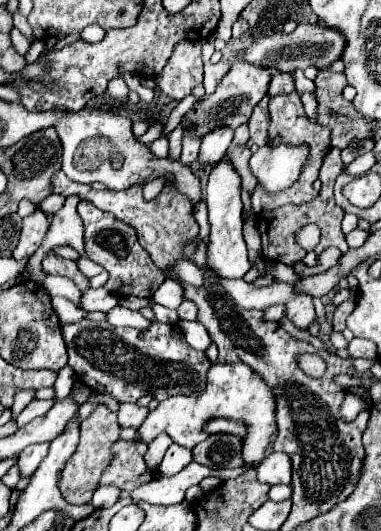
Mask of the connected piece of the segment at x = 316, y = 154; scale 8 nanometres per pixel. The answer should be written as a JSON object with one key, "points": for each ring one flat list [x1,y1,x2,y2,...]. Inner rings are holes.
{"points":[[294,91,290,95,278,95,278,97,272,97,270,99,270,131,268,131,268,139,272,141,272,145,280,145,280,143,288,143,288,145,306,145,310,151,308,151,308,163,304,165,304,171,300,173,300,179,284,189,284,191,278,191,278,195,268,195,262,191,260,185,256,185,254,193,252,193,252,209,256,213,260,211,272,211,280,205,286,205,286,203,294,203,294,205,300,205,300,203,306,203,306,201,312,201,318,191,312,187,312,183,318,179,318,169,322,165,322,159,324,155,330,151,330,132,329,127,324,127,314,121,310,121,304,113,304,107,302,107,302,101,300,101,300,95]]}

